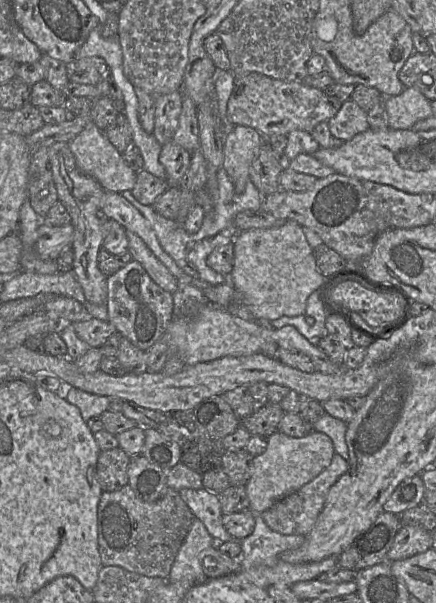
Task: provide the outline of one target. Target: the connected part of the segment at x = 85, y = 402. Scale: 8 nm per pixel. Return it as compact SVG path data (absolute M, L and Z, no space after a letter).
M61 382L60 389L55 393L69 403L77 406L81 412L81 416L85 422L91 417L101 416L102 413L108 411L109 403L113 398L91 394L78 388L71 387L70 384Z

